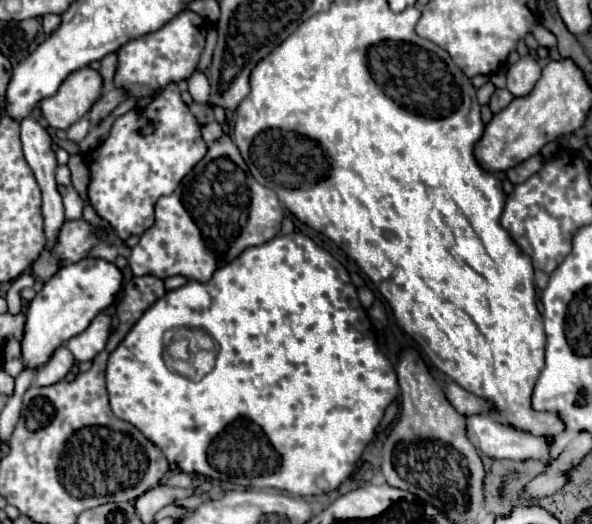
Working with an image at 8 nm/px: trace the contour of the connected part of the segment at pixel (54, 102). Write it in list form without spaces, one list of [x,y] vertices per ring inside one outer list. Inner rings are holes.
[[[89,66],[75,70],[59,86],[55,96],[49,96],[41,102],[43,118],[51,128],[67,130],[91,110],[91,106],[99,100],[101,90],[103,78],[97,70]]]

